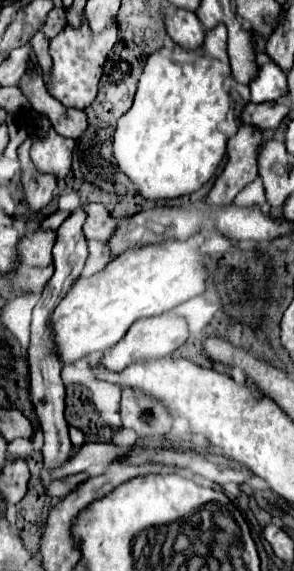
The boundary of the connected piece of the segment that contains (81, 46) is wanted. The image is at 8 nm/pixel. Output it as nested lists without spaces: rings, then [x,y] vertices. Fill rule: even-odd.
[[[82,16],[82,24],[78,28],[66,24],[66,28],[60,34],[56,34],[48,46],[48,52],[52,58],[52,70],[48,76],[42,76],[42,78],[50,94],[56,100],[60,100],[66,108],[84,110],[86,106],[90,106],[98,94],[98,82],[103,75],[104,62],[108,58],[108,52],[114,48],[116,40],[118,40],[116,22],[110,22],[98,34],[90,30],[86,16]]]

